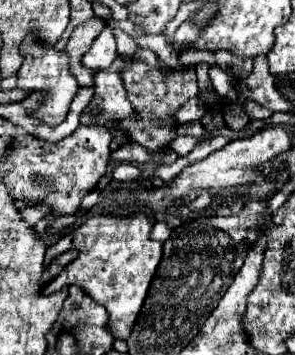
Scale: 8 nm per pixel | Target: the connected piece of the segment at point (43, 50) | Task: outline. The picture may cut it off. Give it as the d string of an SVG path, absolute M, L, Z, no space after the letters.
M25 39L23 47L21 47L21 53L23 53L23 65L21 65L19 73L17 73L17 77L19 77L17 87L45 93L43 105L33 115L37 119L41 119L43 123L55 127L67 117L69 105L71 105L73 97L79 91L79 83L75 83L75 77L71 75L67 51L57 51L55 45L47 45L43 41L39 41L39 39Z

